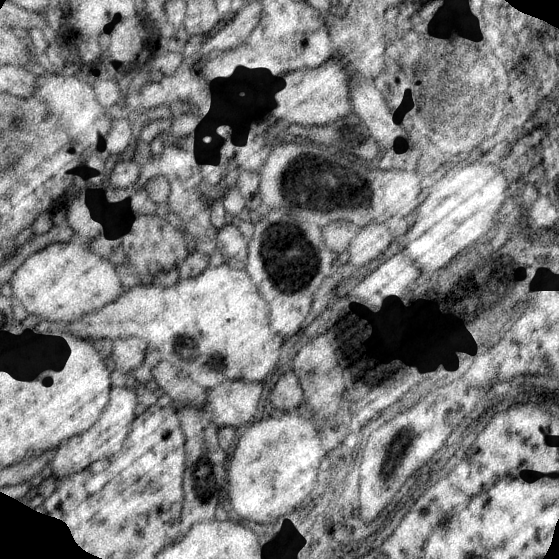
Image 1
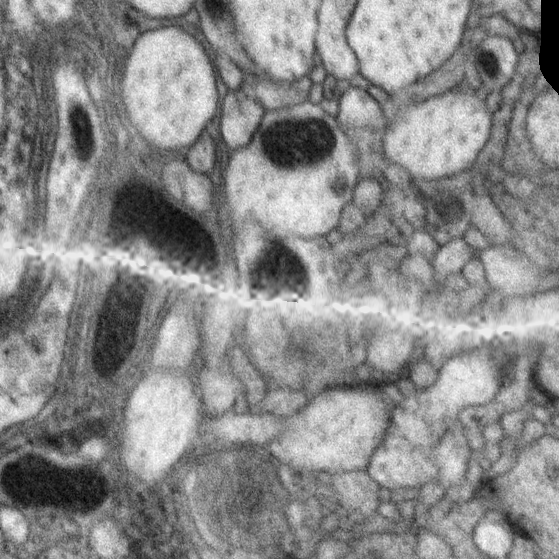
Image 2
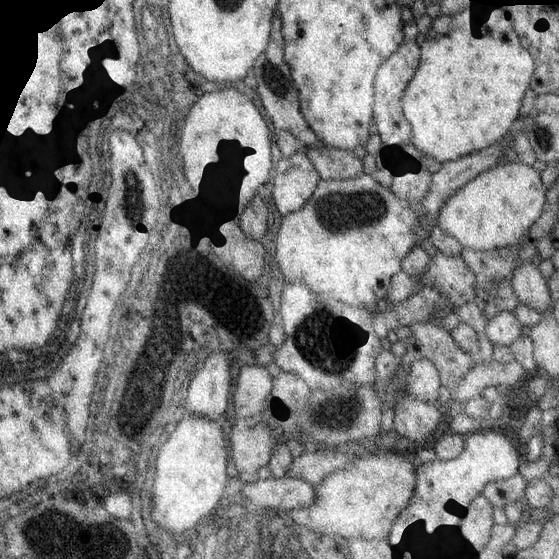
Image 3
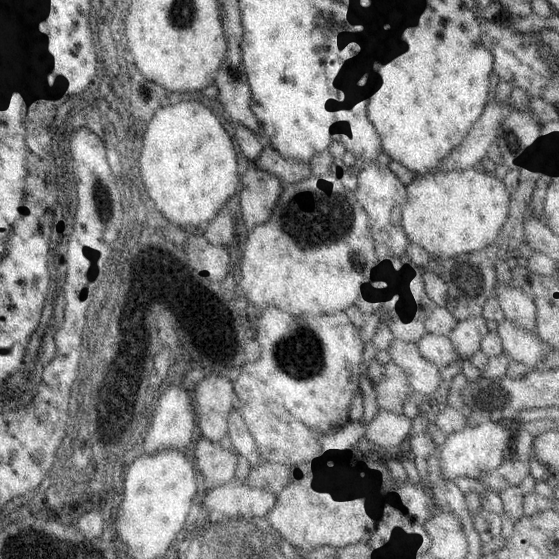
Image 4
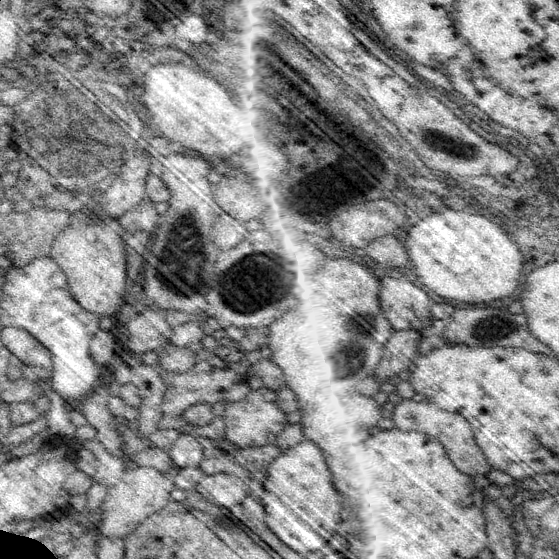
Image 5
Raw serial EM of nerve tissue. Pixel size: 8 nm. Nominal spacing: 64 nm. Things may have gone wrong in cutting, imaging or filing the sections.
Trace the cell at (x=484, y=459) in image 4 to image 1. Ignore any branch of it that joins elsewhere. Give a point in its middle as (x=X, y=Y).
(x=291, y=35)

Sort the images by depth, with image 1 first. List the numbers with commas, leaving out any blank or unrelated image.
1, 5, 3, 2, 4

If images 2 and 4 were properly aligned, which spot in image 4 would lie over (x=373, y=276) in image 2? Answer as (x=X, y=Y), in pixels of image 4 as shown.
(x=392, y=349)

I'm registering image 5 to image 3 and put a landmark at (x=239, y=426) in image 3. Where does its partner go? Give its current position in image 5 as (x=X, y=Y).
(x=211, y=168)

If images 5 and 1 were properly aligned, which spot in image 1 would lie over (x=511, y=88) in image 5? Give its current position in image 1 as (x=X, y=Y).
(x=440, y=528)

